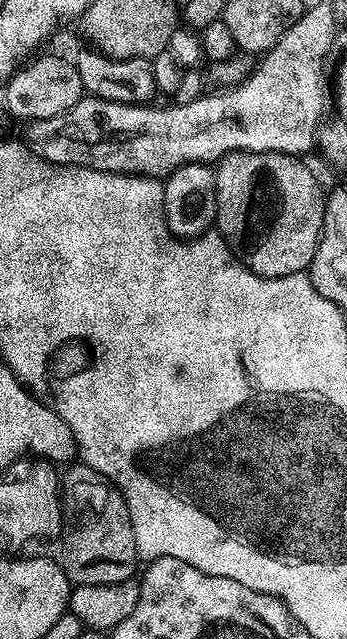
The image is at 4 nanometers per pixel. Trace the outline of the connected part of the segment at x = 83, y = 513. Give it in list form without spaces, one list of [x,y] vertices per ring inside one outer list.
[[[75,465],[61,478],[61,565],[67,573],[67,581],[75,586],[132,581],[136,577],[135,565],[140,565],[141,559],[123,494],[101,477],[92,466]]]

